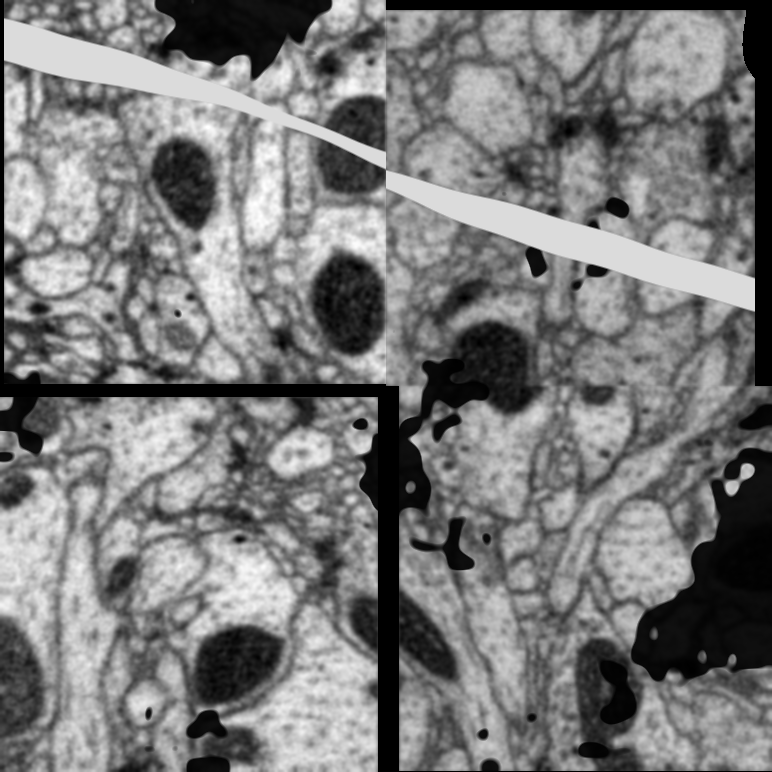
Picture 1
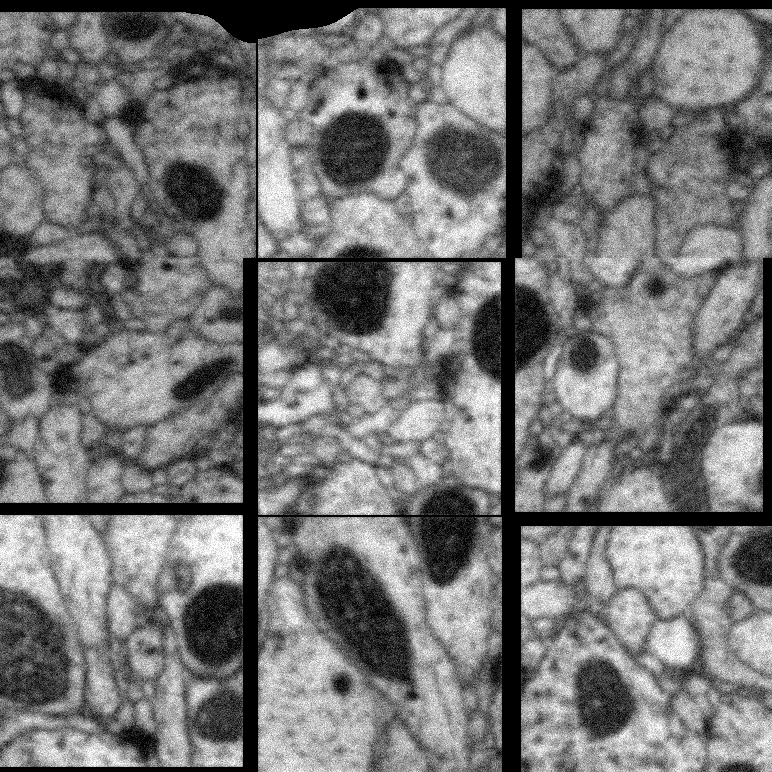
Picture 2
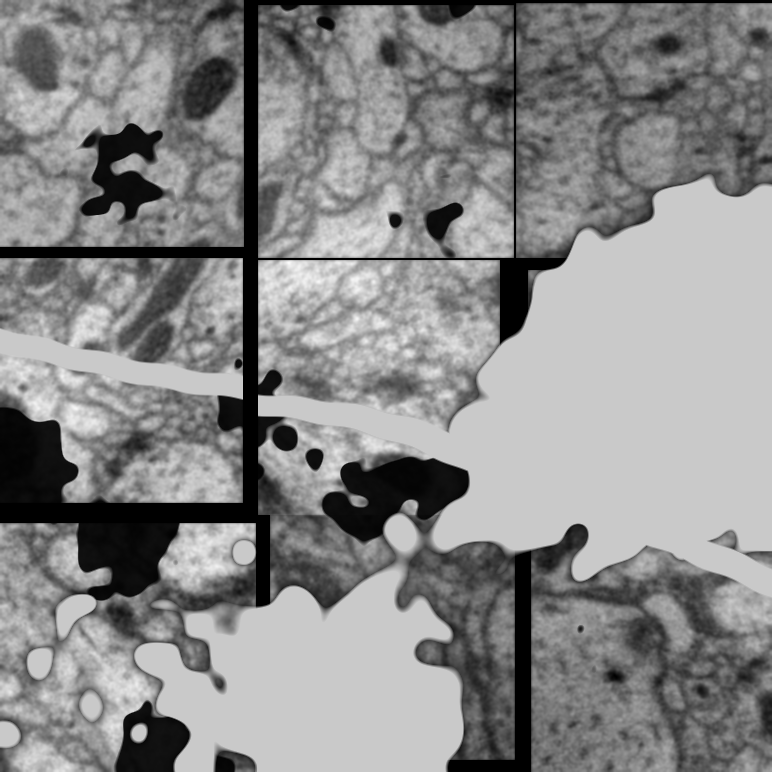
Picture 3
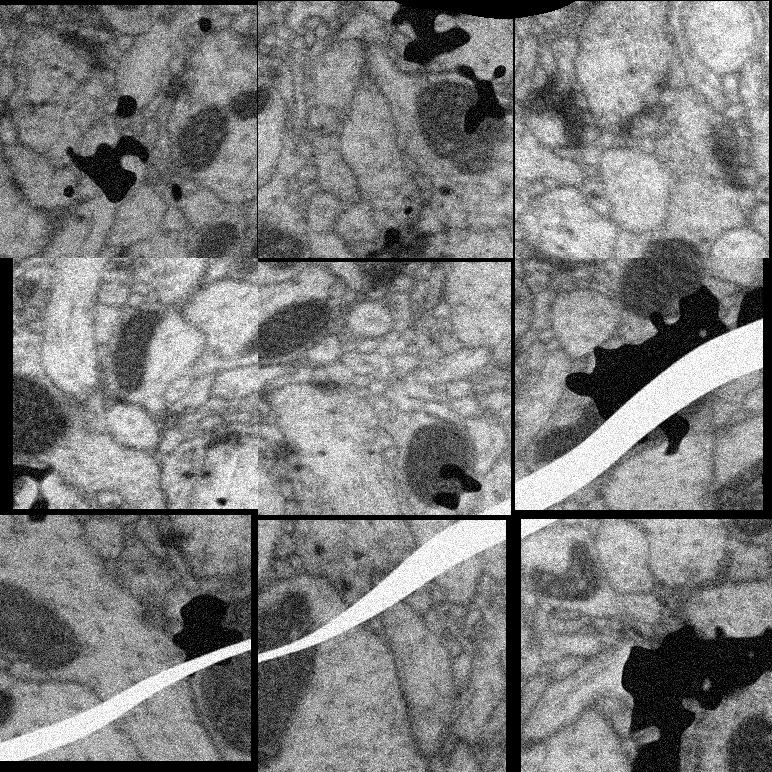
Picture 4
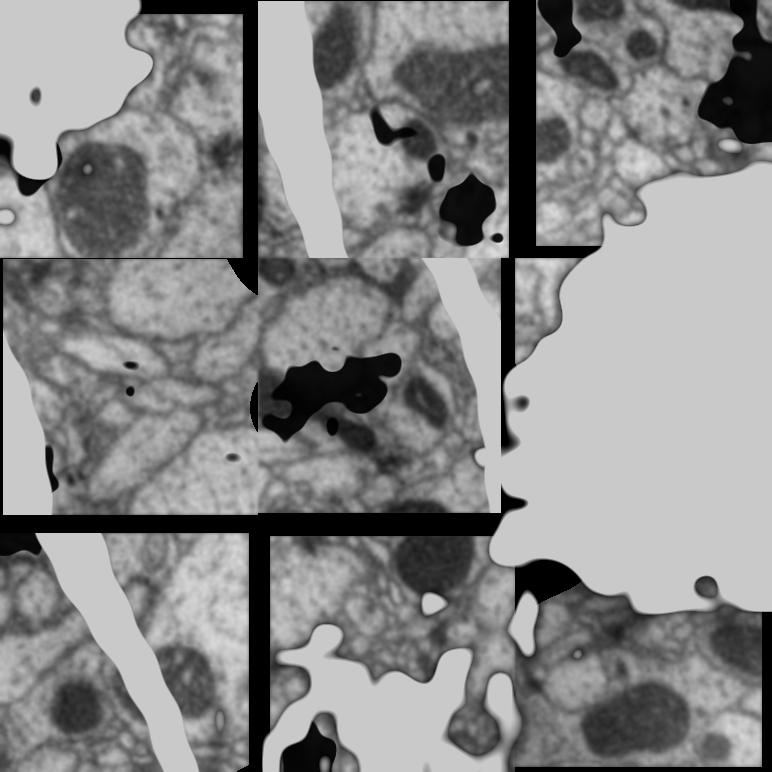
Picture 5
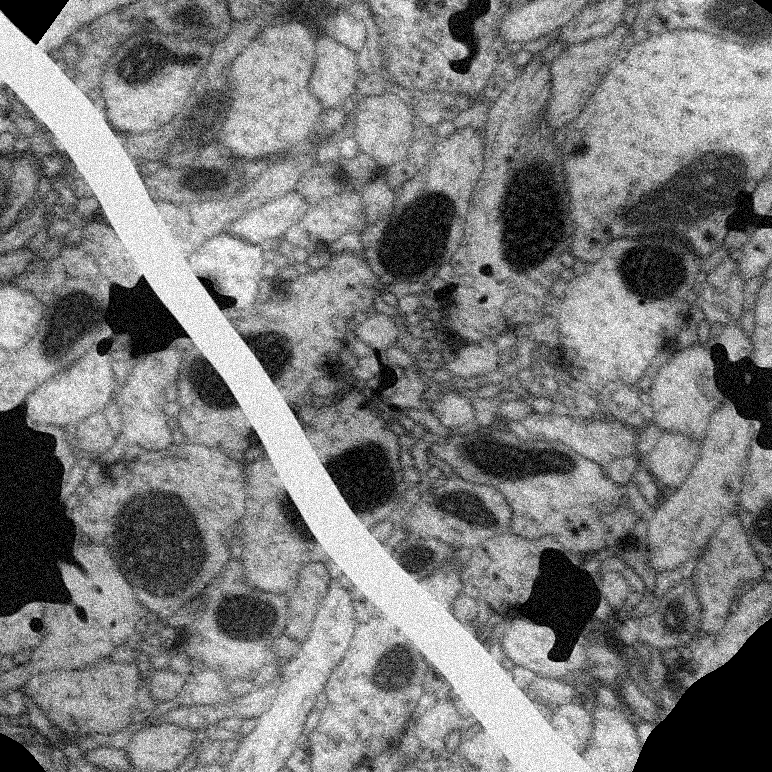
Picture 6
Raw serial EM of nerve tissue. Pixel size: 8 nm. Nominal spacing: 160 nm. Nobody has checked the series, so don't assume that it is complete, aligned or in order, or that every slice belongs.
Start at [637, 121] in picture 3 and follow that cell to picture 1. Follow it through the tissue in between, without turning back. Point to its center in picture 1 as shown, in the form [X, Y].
[601, 302]

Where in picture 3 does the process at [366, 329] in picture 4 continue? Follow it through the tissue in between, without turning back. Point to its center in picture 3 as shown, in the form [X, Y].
[362, 286]

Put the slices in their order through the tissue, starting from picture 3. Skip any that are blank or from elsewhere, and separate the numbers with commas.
3, 4, 5, 6, 2, 1

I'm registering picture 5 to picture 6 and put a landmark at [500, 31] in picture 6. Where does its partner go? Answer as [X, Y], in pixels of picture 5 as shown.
[123, 354]

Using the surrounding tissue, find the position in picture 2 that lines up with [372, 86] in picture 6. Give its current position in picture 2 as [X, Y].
[592, 619]

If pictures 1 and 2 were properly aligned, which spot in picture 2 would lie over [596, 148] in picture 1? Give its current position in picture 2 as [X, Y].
[618, 155]

